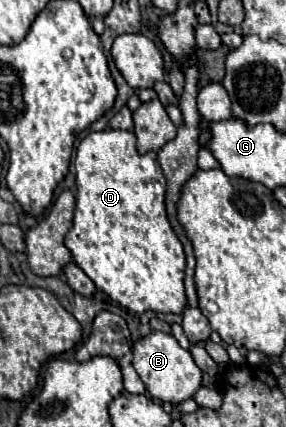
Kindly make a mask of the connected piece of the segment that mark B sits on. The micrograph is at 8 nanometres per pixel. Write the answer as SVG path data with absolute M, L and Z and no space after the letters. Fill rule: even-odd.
M151 332L149 336L143 336L141 340L135 342L133 368L143 380L147 392L161 402L171 402L171 404L183 402L191 398L201 386L201 370L193 362L193 356L189 354L189 350L183 350L171 334L165 332Z

